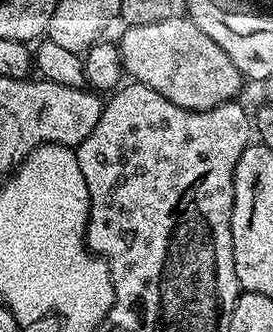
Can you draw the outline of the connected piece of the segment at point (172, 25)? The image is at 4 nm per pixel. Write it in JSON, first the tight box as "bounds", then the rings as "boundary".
{"bounds":[118,17,244,111],"boundary":[[[171,17],[164,21],[156,21],[156,25],[136,25],[123,30],[118,48],[122,54],[122,66],[125,74],[133,82],[148,85],[148,89],[156,89],[160,97],[168,97],[172,105],[180,105],[189,111],[207,111],[221,103],[228,103],[239,98],[238,90],[244,84],[244,76],[232,65],[232,57],[212,41],[212,37],[204,37],[200,29],[189,17]]]}

